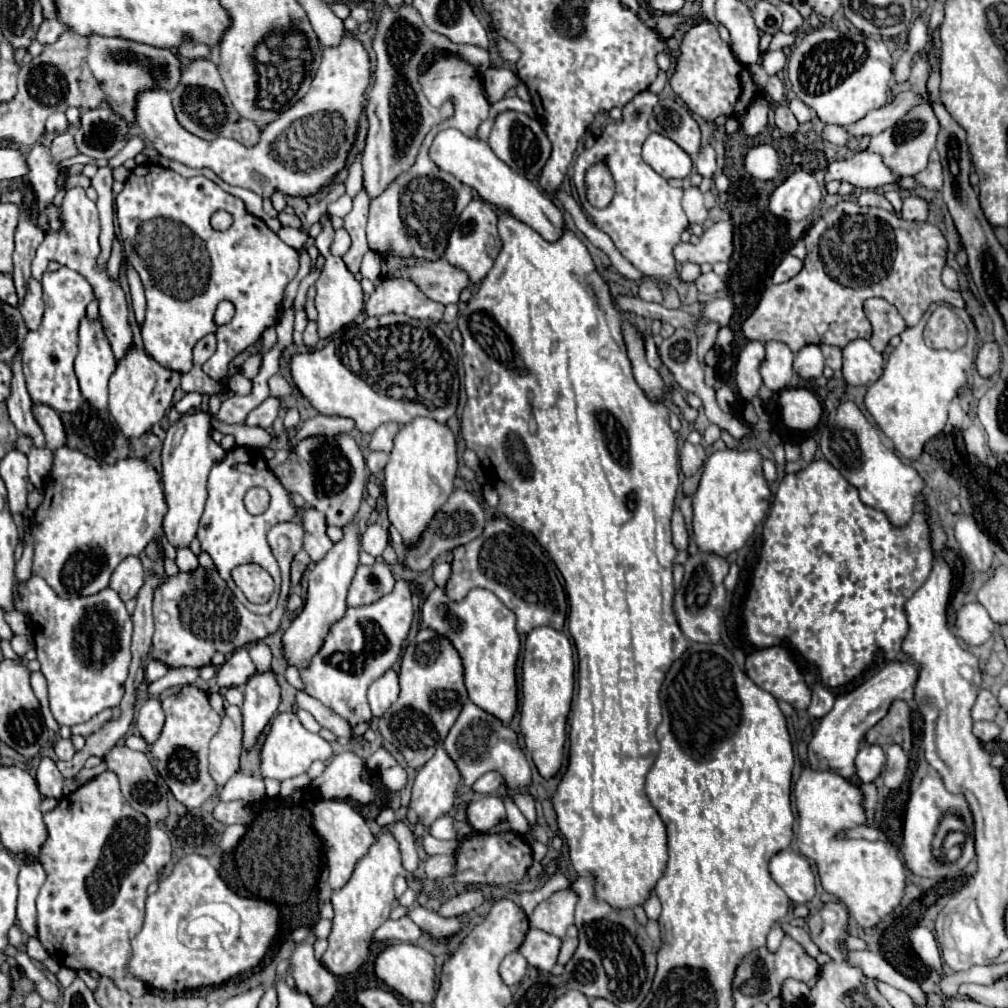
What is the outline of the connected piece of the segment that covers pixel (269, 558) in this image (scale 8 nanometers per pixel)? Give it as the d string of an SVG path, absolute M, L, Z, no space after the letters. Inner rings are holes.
M250 447L230 449L230 453L226 453L222 457L222 461L218 461L218 465L214 465L214 469L208 475L208 501L206 501L204 515L200 519L198 541L200 541L202 551L206 551L212 557L220 577L226 581L226 585L232 589L232 593L254 613L270 613L276 607L278 593L280 593L280 569L278 569L278 563L276 563L276 559L272 555L272 549L270 549L270 545L266 541L266 533L276 523L292 521L296 511L298 509L292 505L290 491L284 489L284 485L278 481L278 477L274 477L274 473L268 467L264 455L252 453ZM252 487L264 487L272 497L270 507L258 517L250 515L246 511L246 507L244 507L244 495ZM244 563L256 563L256 565L260 565L262 569L266 569L272 575L274 593L272 593L272 597L270 597L270 601L266 605L250 603L244 597L244 593L240 589L236 589L236 585L234 585L234 581L230 577L230 571L236 565L244 565Z

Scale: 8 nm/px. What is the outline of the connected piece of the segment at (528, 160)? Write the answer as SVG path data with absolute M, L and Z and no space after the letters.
M504 111L498 115L498 119L492 125L492 133L490 133L490 149L516 173L528 177L528 179L536 179L544 167L544 163L550 157L550 141L540 125L540 121L524 115L524 113L516 113L516 111Z

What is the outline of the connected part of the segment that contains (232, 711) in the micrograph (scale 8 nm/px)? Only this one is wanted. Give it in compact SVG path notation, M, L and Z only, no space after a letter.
M236 705L224 709L220 731L210 741L210 775L222 787L238 771L242 753L242 713Z

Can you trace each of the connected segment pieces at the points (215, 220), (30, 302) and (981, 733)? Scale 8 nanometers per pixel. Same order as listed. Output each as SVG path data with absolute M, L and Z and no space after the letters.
M216 211L212 215L212 227L216 231L226 231L230 225L232 225L232 217L226 211Z
M36 279L30 281L26 299L24 299L22 307L20 307L20 313L22 313L22 319L26 321L28 331L38 329L38 325L42 321L42 315L44 315L44 301L42 301L42 285L40 285L40 281L36 281Z
M978 721L974 723L974 735L980 739L980 741L994 741L998 739L1000 735L1000 727L996 723L988 723L988 721Z

